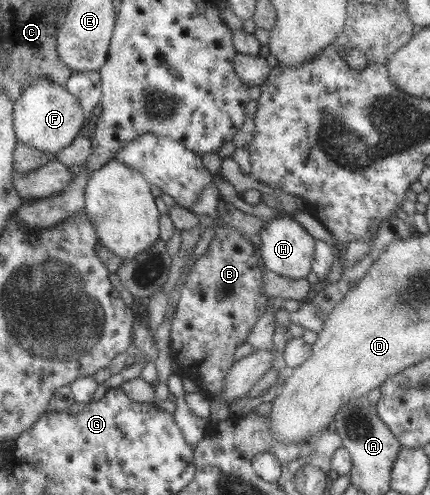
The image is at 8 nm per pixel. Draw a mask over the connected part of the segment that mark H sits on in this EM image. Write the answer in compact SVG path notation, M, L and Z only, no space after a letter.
M286 214L270 218L264 222L264 228L258 236L261 244L257 248L257 256L260 256L267 270L289 279L306 277L313 259L315 239L308 235L294 218Z

